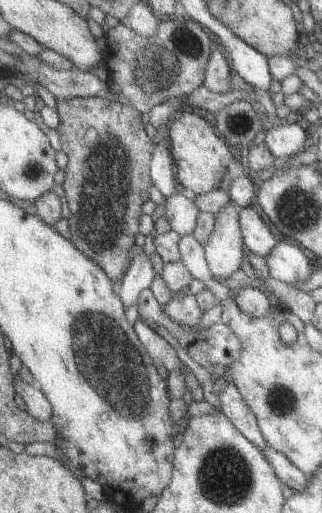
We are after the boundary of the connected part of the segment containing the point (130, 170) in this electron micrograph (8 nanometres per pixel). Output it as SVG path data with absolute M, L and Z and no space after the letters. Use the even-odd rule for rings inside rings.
M99 96L67 98L57 100L55 110L61 120L58 127L61 151L68 157L61 186L70 210L67 221L72 236L69 242L85 258L91 258L91 262L95 262L95 266L99 266L99 270L117 285L135 256L133 245L135 235L139 233L141 206L150 199L149 164L156 144L146 134L141 114L117 102Z

